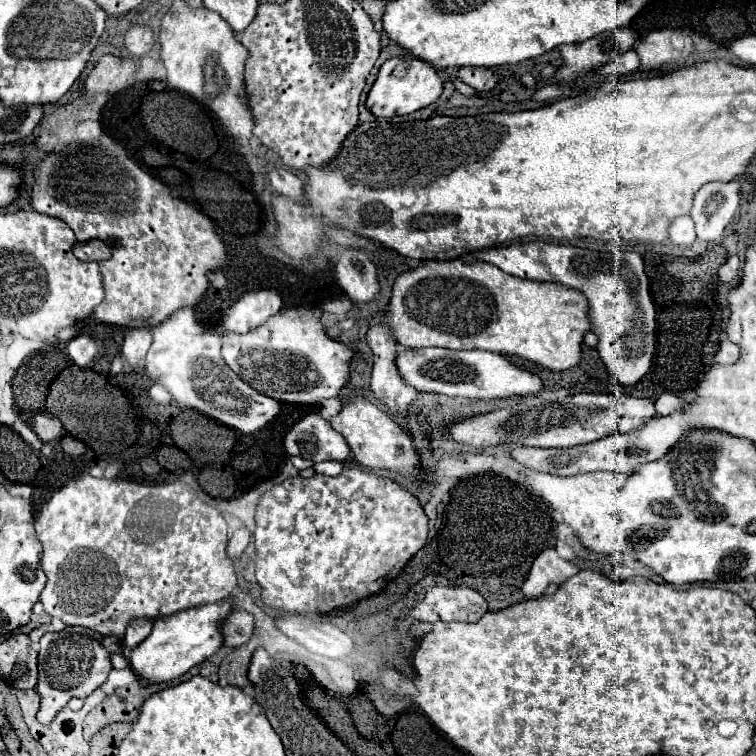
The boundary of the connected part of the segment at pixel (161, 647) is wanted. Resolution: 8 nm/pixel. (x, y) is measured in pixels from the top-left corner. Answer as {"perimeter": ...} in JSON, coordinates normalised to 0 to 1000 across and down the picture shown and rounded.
{"perimeter":[[[299,791],[288,799],[272,799],[265,804],[238,807],[225,815],[212,815],[204,823],[198,841],[188,847],[177,860],[167,862],[172,884],[190,905],[212,905],[212,902],[225,902],[238,897],[254,881],[267,878],[294,854],[294,836],[288,836],[291,820],[296,820],[296,815],[307,804],[310,804],[307,794]]]}

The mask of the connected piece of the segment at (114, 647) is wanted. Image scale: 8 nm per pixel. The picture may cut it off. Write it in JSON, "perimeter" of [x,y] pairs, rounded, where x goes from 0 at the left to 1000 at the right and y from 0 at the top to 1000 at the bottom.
{"perimeter":[[[140,839],[140,841],[135,841],[135,844],[132,844],[132,852],[135,852],[135,857],[143,860],[143,862],[159,862],[159,860],[167,857],[167,854],[164,854],[164,844],[159,844],[159,841],[153,841],[153,839]]]}

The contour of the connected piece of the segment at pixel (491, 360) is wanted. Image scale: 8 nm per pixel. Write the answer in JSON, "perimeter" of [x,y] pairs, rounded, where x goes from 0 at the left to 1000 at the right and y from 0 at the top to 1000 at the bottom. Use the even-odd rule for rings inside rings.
{"perimeter":[[[556,460],[537,463],[526,471],[524,484],[534,505],[545,508],[556,519],[577,519],[590,524],[611,524],[630,529],[656,529],[656,526],[690,526],[712,521],[717,516],[717,503],[656,466],[640,463],[608,463],[598,466],[590,460]]]}

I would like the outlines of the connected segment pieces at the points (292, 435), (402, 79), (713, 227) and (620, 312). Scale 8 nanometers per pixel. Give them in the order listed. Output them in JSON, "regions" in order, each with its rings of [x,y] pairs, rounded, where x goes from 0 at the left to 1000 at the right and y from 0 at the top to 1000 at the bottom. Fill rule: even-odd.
{"regions":[[[[407,548],[402,556],[389,561],[389,566],[378,574],[376,593],[384,603],[402,603],[413,611],[458,611],[466,606],[455,577],[421,548]]],[[[524,74],[505,85],[495,114],[487,122],[484,143],[500,156],[537,153],[556,143],[569,140],[585,124],[585,103],[574,90],[566,90],[558,79],[545,79],[542,74]]],[[[976,238],[968,241],[937,241],[931,243],[915,272],[915,291],[921,296],[921,312],[926,317],[947,317],[958,310],[958,302],[974,283],[980,265]]],[[[683,320],[672,325],[630,331],[624,339],[630,344],[648,347],[669,362],[685,368],[741,373],[772,386],[780,399],[783,439],[791,444],[791,468],[799,474],[810,497],[815,497],[823,511],[836,511],[860,492],[868,468],[868,405],[860,392],[860,376],[847,336],[783,336],[783,331],[762,325],[728,320]]]]}

